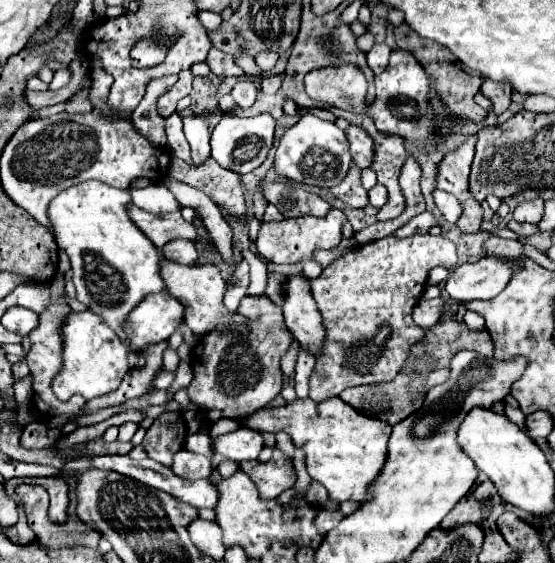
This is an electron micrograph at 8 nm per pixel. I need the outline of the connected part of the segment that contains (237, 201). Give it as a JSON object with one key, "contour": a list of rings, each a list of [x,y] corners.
{"contour":[[[172,156],[169,176],[206,192],[234,220],[242,222],[246,218],[246,202],[240,176],[232,170],[224,170],[214,158],[210,158],[204,166],[193,168],[182,159]]]}

